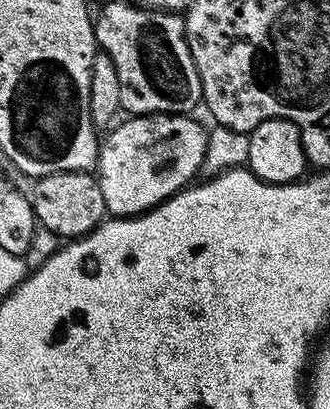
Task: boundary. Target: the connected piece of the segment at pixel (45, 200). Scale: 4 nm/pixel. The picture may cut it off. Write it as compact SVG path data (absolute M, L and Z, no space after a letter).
M59 172L40 177L31 193L36 222L52 236L69 241L78 240L103 223L107 215L104 195L98 178L90 172Z

